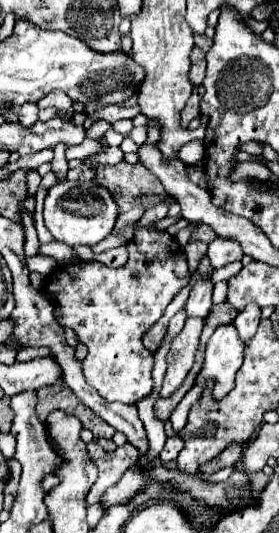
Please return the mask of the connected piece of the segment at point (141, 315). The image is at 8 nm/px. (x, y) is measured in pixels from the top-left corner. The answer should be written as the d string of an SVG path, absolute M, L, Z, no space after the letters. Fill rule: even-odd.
M153 224L135 232L133 240L127 242L127 252L129 260L121 268L107 268L101 262L81 260L63 266L59 264L49 276L45 276L43 292L47 292L47 296L53 300L55 320L61 324L61 328L75 330L79 340L87 346L87 356L81 362L87 384L93 386L107 402L135 404L153 390L153 354L143 346L143 334L163 316L175 294L189 284L189 268L181 244L165 230L157 230Z

